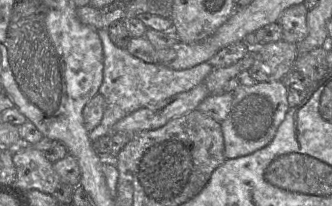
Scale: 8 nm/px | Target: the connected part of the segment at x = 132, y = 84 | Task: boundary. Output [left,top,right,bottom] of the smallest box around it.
[89,29,213,142]

